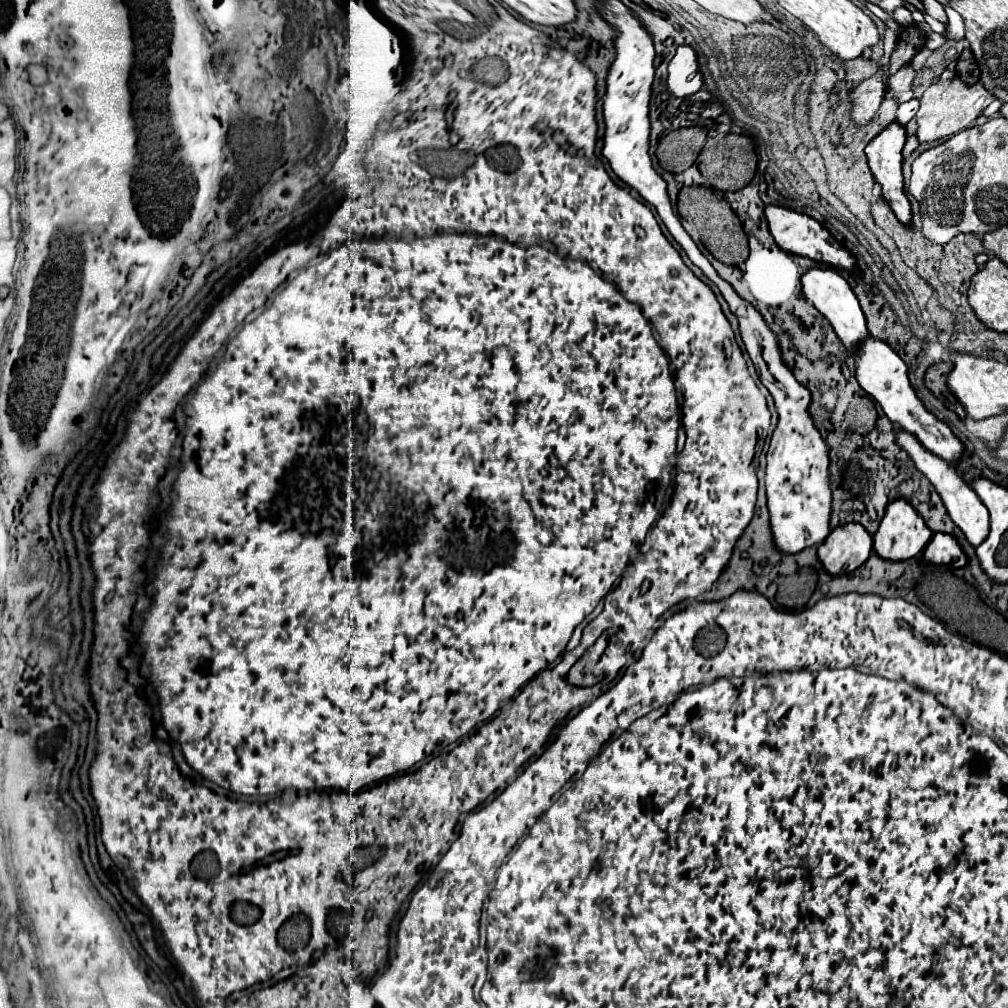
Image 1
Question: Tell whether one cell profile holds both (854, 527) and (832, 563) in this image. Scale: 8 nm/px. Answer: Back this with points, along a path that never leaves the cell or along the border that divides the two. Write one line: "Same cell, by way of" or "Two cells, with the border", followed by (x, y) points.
Same cell, by way of (843, 558)

